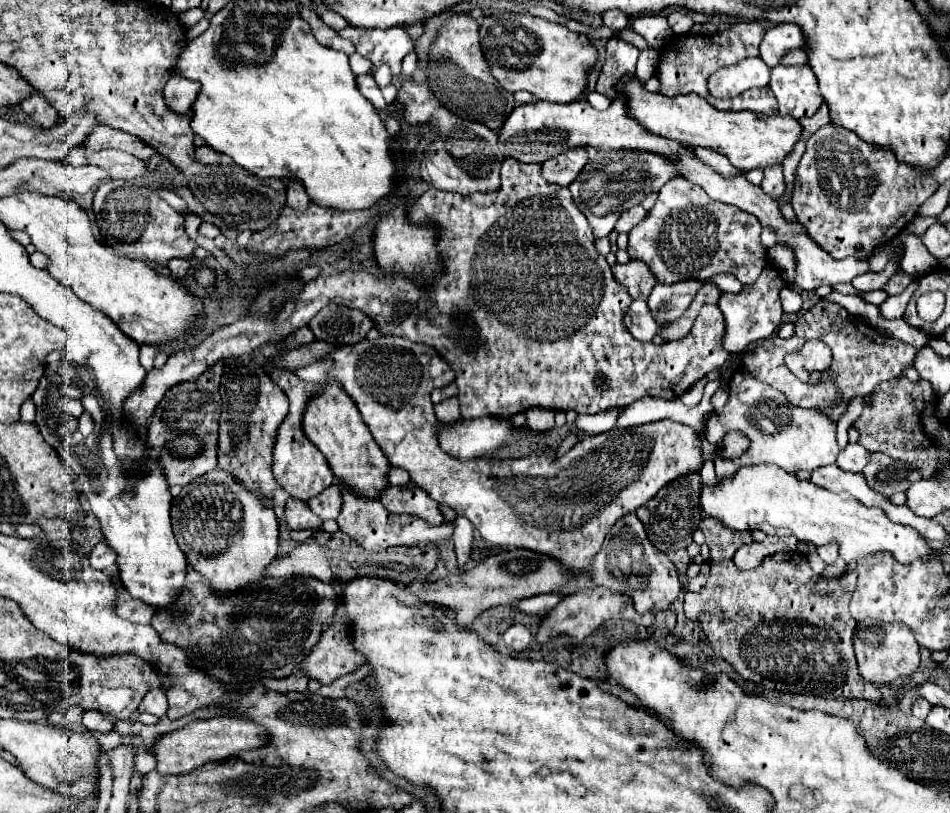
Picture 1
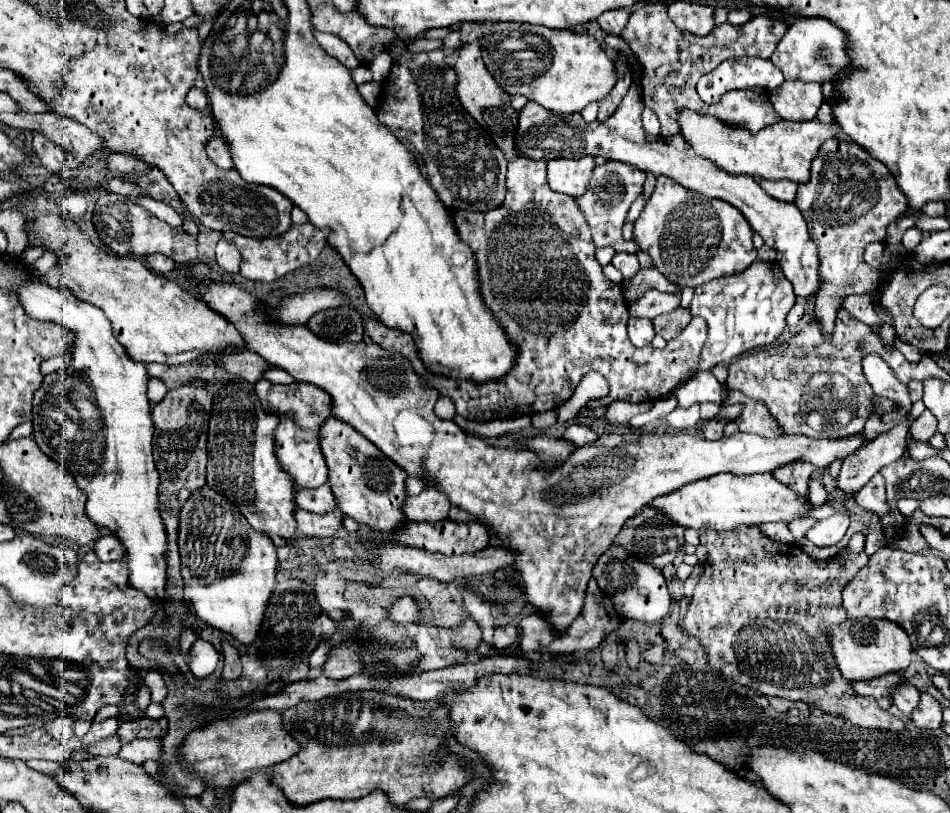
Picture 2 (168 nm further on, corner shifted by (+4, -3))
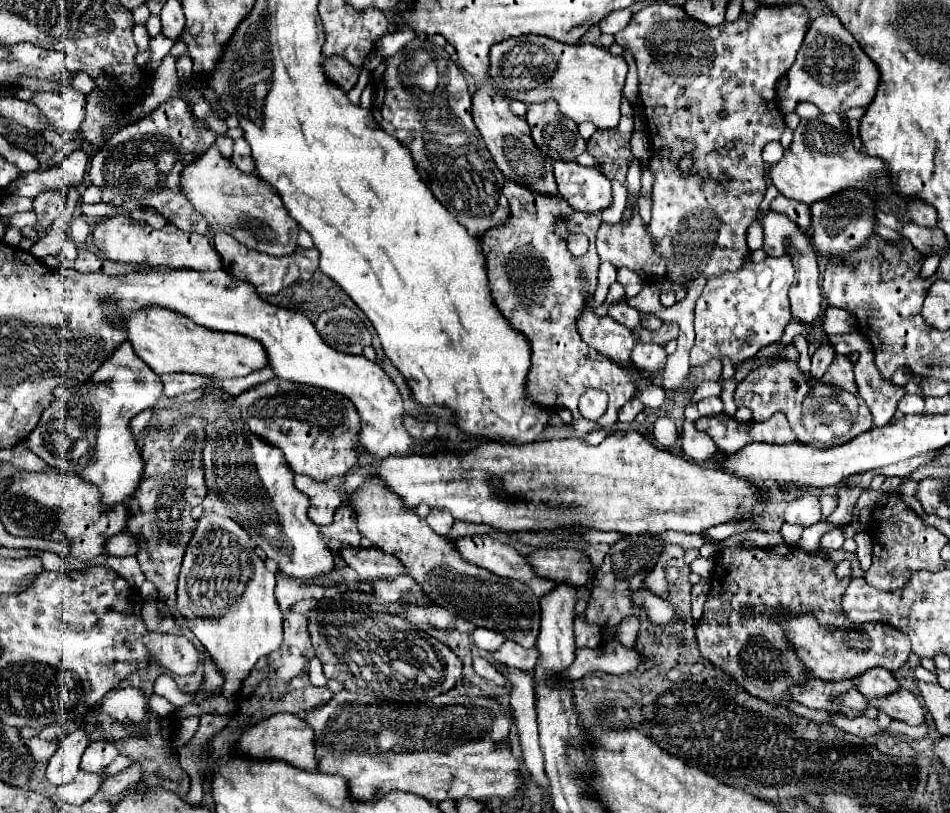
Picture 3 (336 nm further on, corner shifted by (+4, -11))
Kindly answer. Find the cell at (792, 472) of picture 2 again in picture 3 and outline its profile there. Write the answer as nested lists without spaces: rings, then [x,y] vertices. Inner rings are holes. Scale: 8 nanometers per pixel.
[[[802,495],[802,497],[796,497],[794,501],[790,501],[786,505],[786,511],[784,511],[784,521],[786,523],[798,523],[798,525],[814,525],[822,519],[822,513],[820,513],[820,501],[818,497],[814,495]]]

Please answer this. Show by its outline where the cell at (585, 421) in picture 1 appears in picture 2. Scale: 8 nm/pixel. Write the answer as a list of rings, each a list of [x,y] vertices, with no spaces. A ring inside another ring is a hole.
[[[612,401],[608,411],[606,411],[606,417],[614,423],[614,425],[626,425],[630,421],[632,415],[636,413],[644,413],[650,409],[650,403],[640,403],[640,405],[632,405],[632,403],[620,403],[620,401]]]

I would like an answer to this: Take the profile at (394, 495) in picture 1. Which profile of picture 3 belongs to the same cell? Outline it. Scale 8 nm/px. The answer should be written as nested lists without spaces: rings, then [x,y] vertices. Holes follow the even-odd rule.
[[[432,509],[432,511],[428,513],[426,521],[428,521],[428,525],[430,525],[430,527],[432,527],[438,535],[446,535],[446,533],[450,531],[450,527],[452,527],[454,517],[452,517],[448,511],[438,511],[438,509]]]

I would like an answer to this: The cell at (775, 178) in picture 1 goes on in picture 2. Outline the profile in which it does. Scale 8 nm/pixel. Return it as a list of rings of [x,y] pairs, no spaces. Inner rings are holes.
[[[762,179],[760,183],[768,195],[772,195],[774,199],[780,199],[780,201],[788,201],[792,203],[796,199],[796,191],[798,191],[798,185],[792,183],[792,181],[768,181],[768,179]]]

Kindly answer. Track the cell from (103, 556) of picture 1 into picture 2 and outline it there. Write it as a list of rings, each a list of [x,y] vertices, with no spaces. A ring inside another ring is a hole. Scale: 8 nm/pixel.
[[[112,533],[102,535],[96,543],[94,543],[94,553],[100,557],[100,561],[118,561],[124,557],[126,549],[124,545],[120,545],[120,539],[112,537]]]

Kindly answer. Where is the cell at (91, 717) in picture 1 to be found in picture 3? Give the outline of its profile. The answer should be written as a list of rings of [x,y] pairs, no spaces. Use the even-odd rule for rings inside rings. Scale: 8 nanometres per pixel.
[[[92,741],[84,755],[82,755],[82,761],[80,761],[80,769],[88,771],[88,773],[100,773],[104,771],[112,761],[114,757],[118,755],[116,747],[108,741]]]

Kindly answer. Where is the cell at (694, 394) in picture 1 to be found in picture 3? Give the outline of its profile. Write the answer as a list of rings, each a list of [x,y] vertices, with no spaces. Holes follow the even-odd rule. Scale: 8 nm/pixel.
[[[706,397],[698,401],[698,411],[700,415],[718,415],[724,411],[724,403],[720,397]]]

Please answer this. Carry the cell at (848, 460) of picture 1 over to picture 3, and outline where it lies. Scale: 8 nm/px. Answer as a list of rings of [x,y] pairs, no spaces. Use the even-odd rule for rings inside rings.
[[[834,527],[834,529],[830,529],[828,533],[824,533],[822,535],[822,539],[820,539],[820,545],[824,547],[824,549],[840,549],[842,547],[842,543],[844,543],[844,531],[840,529],[840,527]]]

